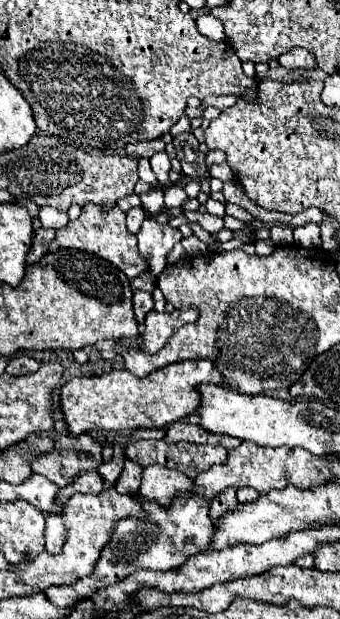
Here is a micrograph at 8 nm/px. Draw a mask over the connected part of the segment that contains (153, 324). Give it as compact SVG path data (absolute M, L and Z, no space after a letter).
M196 307L190 309L174 309L172 313L150 311L144 321L144 343L142 349L148 353L160 351L168 339L186 323L196 323L200 311Z

